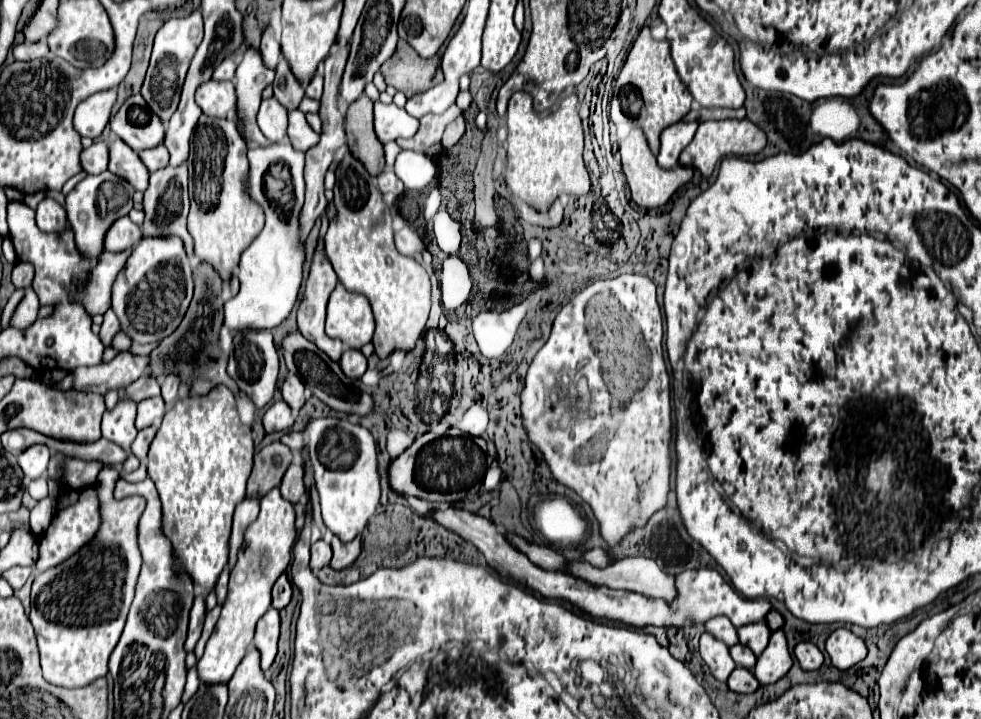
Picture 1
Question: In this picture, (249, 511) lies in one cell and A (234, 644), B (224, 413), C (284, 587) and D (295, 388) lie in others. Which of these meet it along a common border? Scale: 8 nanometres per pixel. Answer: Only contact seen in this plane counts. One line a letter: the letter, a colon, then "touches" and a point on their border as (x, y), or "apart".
A: touches (244, 534)
B: touches (230, 529)
C: apart
D: apart

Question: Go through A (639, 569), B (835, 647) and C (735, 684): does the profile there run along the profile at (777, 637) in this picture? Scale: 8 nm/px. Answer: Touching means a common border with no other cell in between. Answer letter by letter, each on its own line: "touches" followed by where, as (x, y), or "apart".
A: apart
B: apart
C: touches (756, 678)

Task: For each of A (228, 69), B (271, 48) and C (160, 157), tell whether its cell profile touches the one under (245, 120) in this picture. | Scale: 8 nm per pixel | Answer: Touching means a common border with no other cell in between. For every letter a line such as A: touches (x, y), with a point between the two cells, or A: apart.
A: touches (235, 72)
B: touches (264, 62)
C: apart

